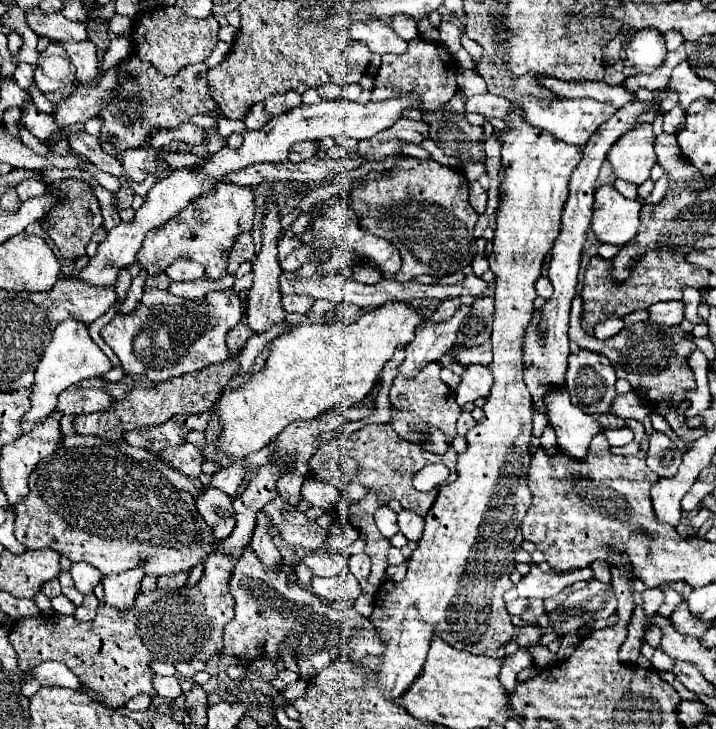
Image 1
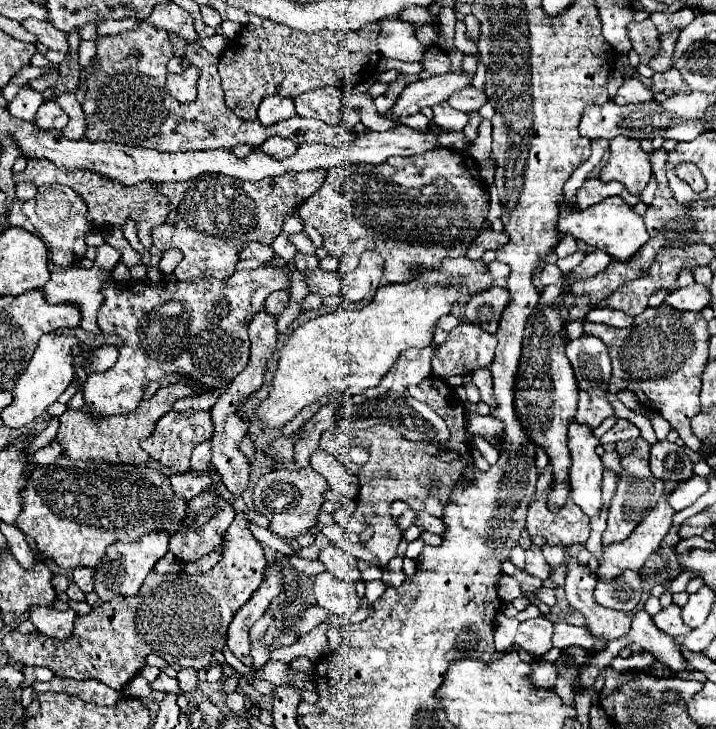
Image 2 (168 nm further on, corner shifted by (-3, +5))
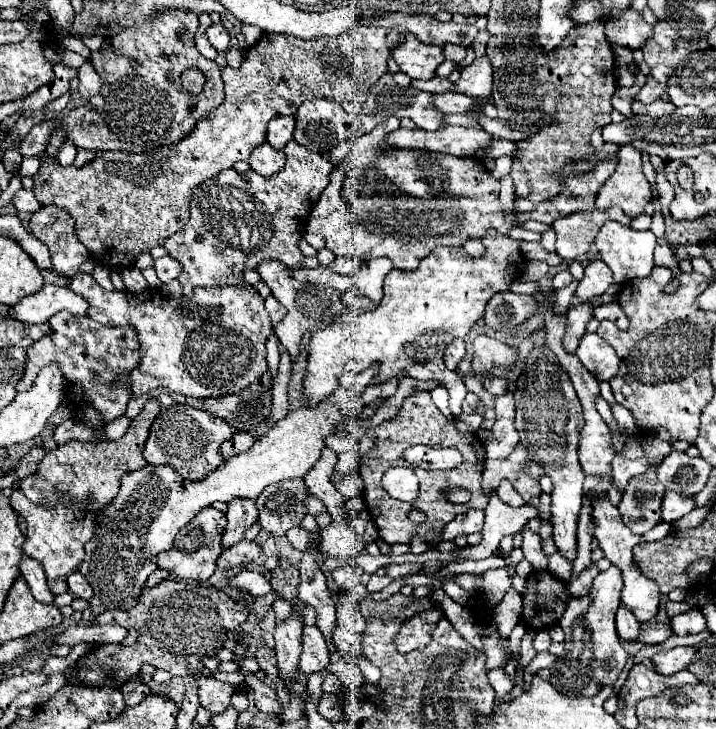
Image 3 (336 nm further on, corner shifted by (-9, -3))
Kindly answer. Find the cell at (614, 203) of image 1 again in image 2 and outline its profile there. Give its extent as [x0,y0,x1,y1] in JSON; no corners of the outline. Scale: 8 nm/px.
[555,197,649,261]

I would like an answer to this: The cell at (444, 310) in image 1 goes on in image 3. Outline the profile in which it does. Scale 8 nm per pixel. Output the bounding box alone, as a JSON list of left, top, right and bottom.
[445,339,465,369]

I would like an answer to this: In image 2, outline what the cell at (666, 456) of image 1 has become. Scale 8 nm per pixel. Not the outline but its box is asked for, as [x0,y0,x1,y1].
[651,441,693,481]

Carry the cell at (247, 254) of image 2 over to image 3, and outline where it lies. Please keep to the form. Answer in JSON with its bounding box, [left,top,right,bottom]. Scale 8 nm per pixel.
[255,261,345,359]

